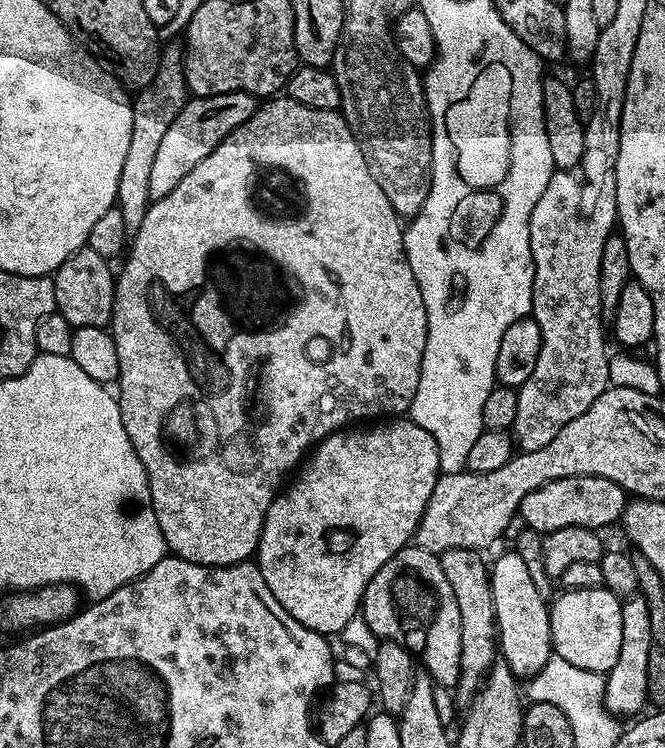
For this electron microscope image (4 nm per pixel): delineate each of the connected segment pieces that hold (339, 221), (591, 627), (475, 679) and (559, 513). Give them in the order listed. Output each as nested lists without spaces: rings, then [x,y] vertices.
[[[284,94],[265,99],[257,107],[254,115],[246,118],[246,122],[242,122],[242,126],[235,128],[217,148],[210,150],[210,154],[206,154],[206,158],[202,158],[202,162],[198,162],[198,166],[194,166],[194,170],[190,170],[190,174],[186,174],[186,178],[182,178],[182,182],[178,182],[178,186],[174,186],[170,194],[166,194],[166,198],[149,203],[146,218],[142,218],[142,226],[138,226],[138,230],[131,237],[130,247],[123,257],[124,269],[121,272],[119,269],[116,276],[110,331],[114,338],[114,346],[118,346],[120,363],[118,403],[122,414],[122,426],[126,426],[126,434],[148,475],[152,509],[158,518],[158,526],[164,535],[167,551],[171,555],[181,556],[186,562],[194,562],[202,566],[230,566],[251,561],[257,555],[260,546],[266,510],[270,510],[273,498],[281,491],[285,483],[284,475],[288,471],[291,473],[305,459],[309,449],[331,436],[333,432],[339,432],[357,422],[372,422],[377,418],[400,418],[411,409],[414,394],[418,394],[418,378],[422,374],[422,354],[426,350],[428,323],[426,322],[426,302],[422,302],[422,290],[418,290],[418,278],[414,278],[414,270],[410,270],[410,262],[404,252],[404,230],[402,217],[394,210],[394,206],[390,206],[390,198],[382,194],[382,186],[374,182],[374,174],[370,174],[370,166],[362,154],[360,144],[354,138],[348,123],[344,121],[343,115],[339,111],[311,109],[310,106],[304,106]]]
[[[603,586],[559,594],[551,601],[548,614],[553,653],[570,662],[570,666],[578,666],[578,670],[607,674],[618,662],[618,650],[622,650],[621,597]]]
[[[455,548],[439,553],[442,571],[454,590],[458,601],[458,622],[462,630],[462,658],[460,659],[460,680],[454,689],[461,701],[471,701],[485,676],[498,660],[498,633],[496,630],[496,611],[492,597],[492,577],[489,565],[479,551],[474,548]]]
[[[571,476],[558,478],[554,482],[546,482],[546,486],[538,486],[538,490],[530,490],[526,498],[522,498],[519,519],[524,519],[525,529],[547,534],[554,530],[562,530],[564,526],[582,526],[604,530],[607,524],[612,524],[624,515],[626,493],[610,478],[597,476]]]

